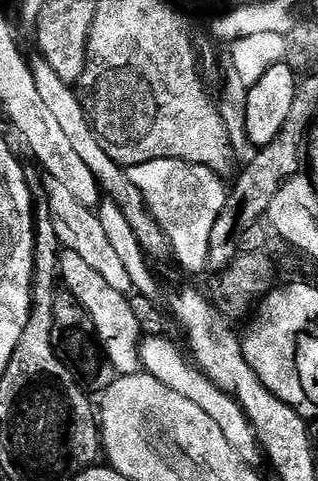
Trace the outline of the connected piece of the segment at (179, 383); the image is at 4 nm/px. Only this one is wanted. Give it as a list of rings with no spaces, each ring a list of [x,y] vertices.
[[[150,335],[142,338],[141,366],[144,374],[155,377],[155,381],[163,381],[163,385],[167,385],[167,389],[175,389],[175,393],[187,397],[187,401],[195,401],[195,405],[199,405],[199,409],[203,409],[203,413],[207,413],[207,417],[211,417],[211,421],[215,421],[215,425],[219,425],[223,437],[227,437],[231,449],[235,449],[235,453],[239,453],[239,457],[243,457],[243,461],[247,461],[250,465],[260,464],[263,452],[257,442],[257,434],[253,432],[248,417],[243,413],[243,409],[237,404],[236,399],[228,391],[216,387],[191,362],[190,356],[180,346],[178,347],[165,335]]]

